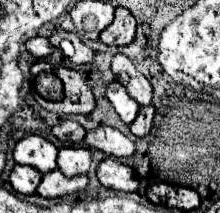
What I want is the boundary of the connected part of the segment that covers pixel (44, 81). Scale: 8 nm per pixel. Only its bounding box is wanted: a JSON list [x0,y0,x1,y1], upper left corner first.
[33,72,63,100]

